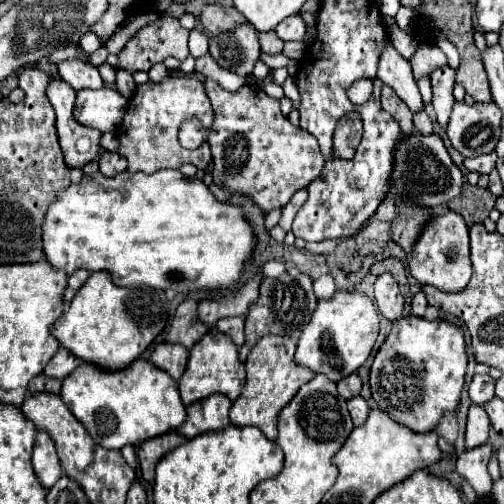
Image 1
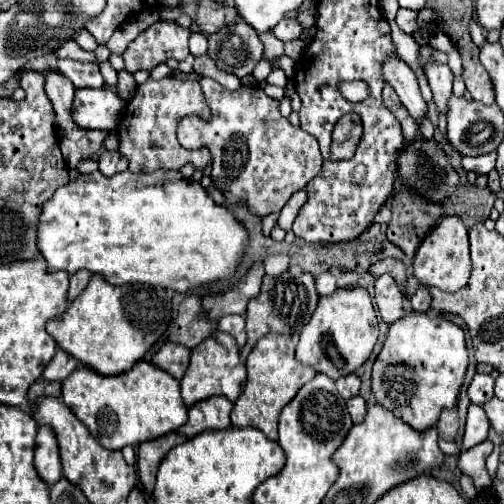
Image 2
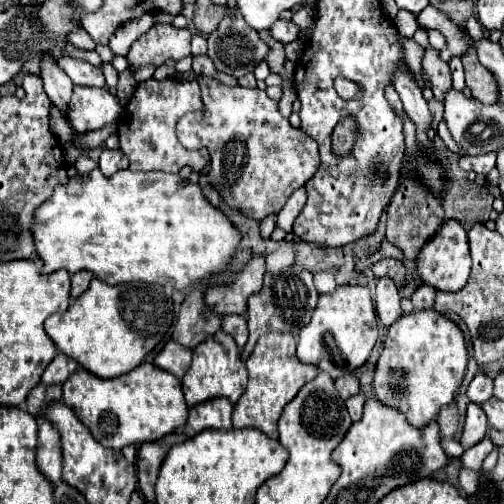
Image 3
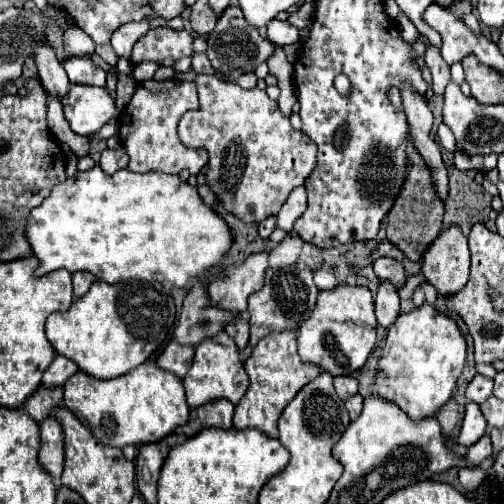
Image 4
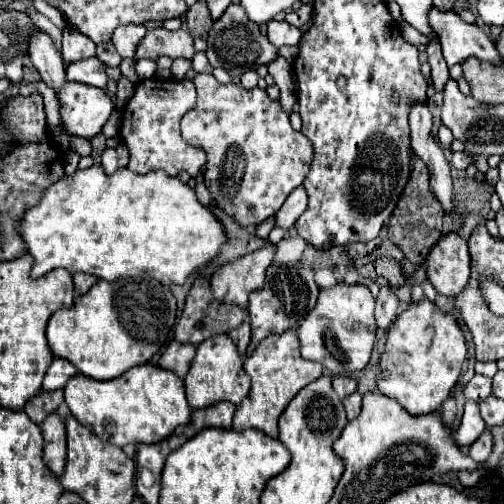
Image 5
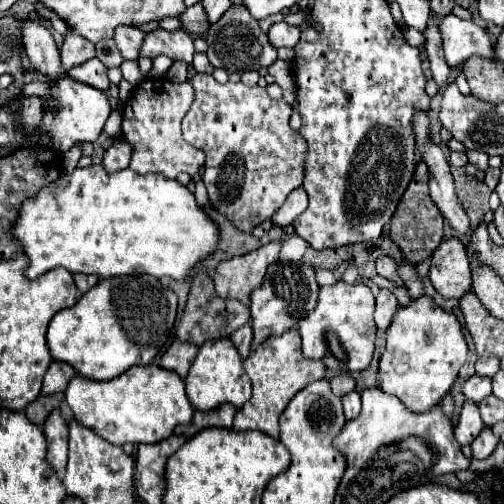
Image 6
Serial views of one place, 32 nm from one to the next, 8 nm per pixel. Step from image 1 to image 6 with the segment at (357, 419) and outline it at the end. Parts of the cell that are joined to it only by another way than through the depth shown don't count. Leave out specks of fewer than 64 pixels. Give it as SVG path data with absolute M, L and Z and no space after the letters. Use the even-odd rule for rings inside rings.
M350 392L348 396L342 398L342 404L344 404L346 420L356 418L360 414L360 392Z

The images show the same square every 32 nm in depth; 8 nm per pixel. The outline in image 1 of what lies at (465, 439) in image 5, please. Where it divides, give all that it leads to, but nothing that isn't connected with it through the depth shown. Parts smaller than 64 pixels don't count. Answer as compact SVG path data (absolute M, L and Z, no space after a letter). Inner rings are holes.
M472 404L468 412L468 426L466 426L466 448L478 448L488 442L490 420L482 406Z

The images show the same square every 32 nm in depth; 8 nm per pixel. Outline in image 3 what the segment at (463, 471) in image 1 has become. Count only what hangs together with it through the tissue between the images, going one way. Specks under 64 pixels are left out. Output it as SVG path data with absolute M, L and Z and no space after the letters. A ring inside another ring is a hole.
M484 438L480 444L468 448L468 450L462 454L460 466L466 468L466 470L472 470L472 472L482 472L482 462L484 462L484 458L492 452L492 448L494 448L494 446L492 446L490 438Z

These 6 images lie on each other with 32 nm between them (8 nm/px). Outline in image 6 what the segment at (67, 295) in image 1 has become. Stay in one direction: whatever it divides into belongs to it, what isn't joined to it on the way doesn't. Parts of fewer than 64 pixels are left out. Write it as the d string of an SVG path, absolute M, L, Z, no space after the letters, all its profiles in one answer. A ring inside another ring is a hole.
M74 274L74 282L76 282L76 288L78 288L78 292L80 294L84 294L84 292L88 292L96 282L98 282L98 278L96 276L84 276L84 274Z

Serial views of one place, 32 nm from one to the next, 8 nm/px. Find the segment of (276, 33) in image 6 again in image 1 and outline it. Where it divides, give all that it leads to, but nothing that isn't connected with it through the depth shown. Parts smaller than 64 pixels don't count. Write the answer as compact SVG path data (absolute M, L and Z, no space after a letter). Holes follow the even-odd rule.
M296 14L296 16L288 16L284 18L278 26L276 26L278 36L288 42L288 40L296 40L296 42L304 42L306 40L306 24L304 20Z

